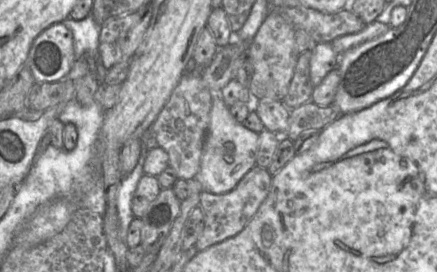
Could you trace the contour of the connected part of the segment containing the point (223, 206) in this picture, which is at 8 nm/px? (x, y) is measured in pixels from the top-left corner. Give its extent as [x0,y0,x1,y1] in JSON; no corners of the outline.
[194,165,272,252]

